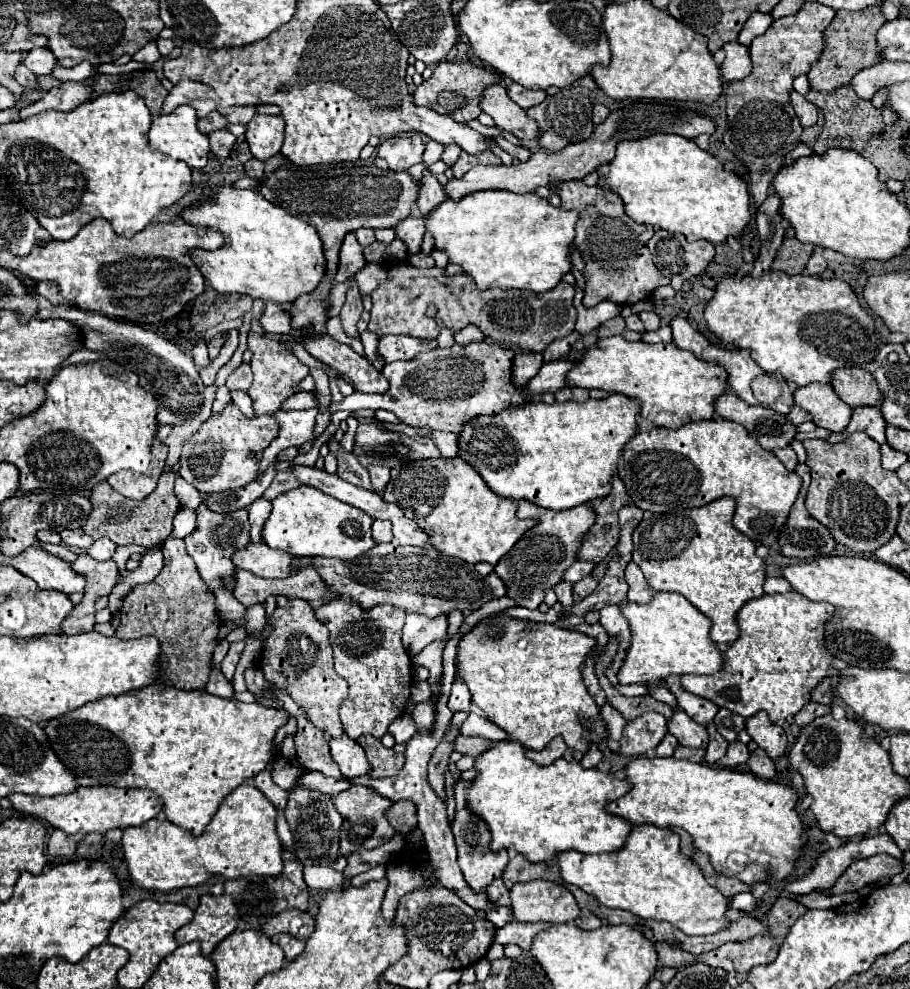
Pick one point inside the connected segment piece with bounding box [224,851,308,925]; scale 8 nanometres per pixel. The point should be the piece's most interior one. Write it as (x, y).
(258, 899)

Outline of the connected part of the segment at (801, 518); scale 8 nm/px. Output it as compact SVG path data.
M798 464L796 471L804 479L804 487L800 491L798 501L794 503L794 509L790 511L788 523L782 527L778 543L782 545L782 555L788 557L800 557L800 559L814 559L814 557L826 557L832 555L836 549L836 541L830 535L830 531L820 525L804 507L804 495L806 487L811 483L810 469L806 464Z

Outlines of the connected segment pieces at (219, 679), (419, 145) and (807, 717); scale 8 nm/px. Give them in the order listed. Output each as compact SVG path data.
M212 668L204 691L210 693L210 695L216 695L216 697L226 697L226 699L234 697L234 687L232 687L232 683L226 681L221 671L216 668Z
M416 133L382 139L378 155L388 161L392 171L408 171L412 165L422 161L424 143Z
M806 703L804 709L800 709L800 713L794 717L794 723L798 727L806 727L808 723L812 723L816 717L822 717L822 715L828 715L830 713L830 707L828 705L820 705L820 703Z

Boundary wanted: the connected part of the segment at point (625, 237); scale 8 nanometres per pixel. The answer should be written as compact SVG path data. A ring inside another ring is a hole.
M560 181L550 187L560 195L562 201L590 201L596 205L586 205L578 209L580 221L576 225L576 247L586 263L586 289L584 289L584 307L594 307L600 301L614 301L616 305L634 305L638 301L646 301L652 293L668 285L670 279L664 277L648 251L648 241L654 235L654 227L632 221L626 211L622 199L606 189L606 187L588 187L582 181Z

